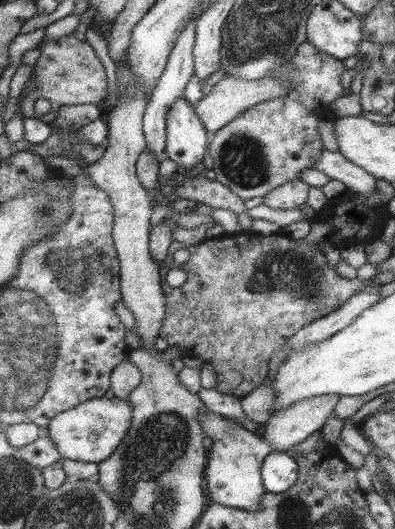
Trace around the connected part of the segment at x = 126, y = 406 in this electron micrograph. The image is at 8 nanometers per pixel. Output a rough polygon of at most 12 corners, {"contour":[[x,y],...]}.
{"contour":[[98,397],[44,431],[63,459],[100,465],[126,437],[134,409]]}

